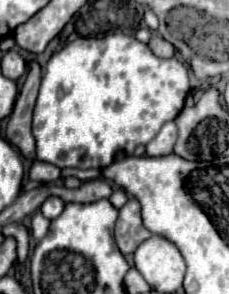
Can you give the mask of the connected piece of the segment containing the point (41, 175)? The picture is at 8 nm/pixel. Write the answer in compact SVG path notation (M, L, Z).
M34 161L32 169L30 169L30 179L34 181L44 181L44 183L54 183L56 179L60 179L62 169L58 169L56 165L44 163L44 161Z

